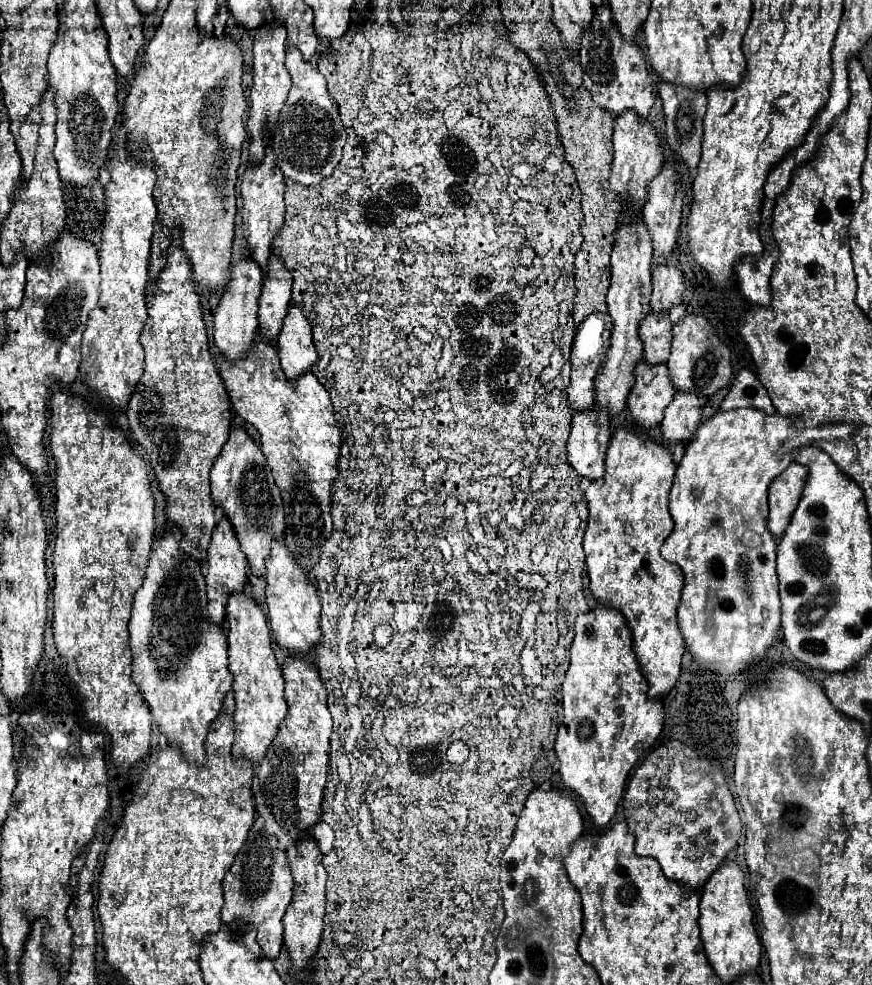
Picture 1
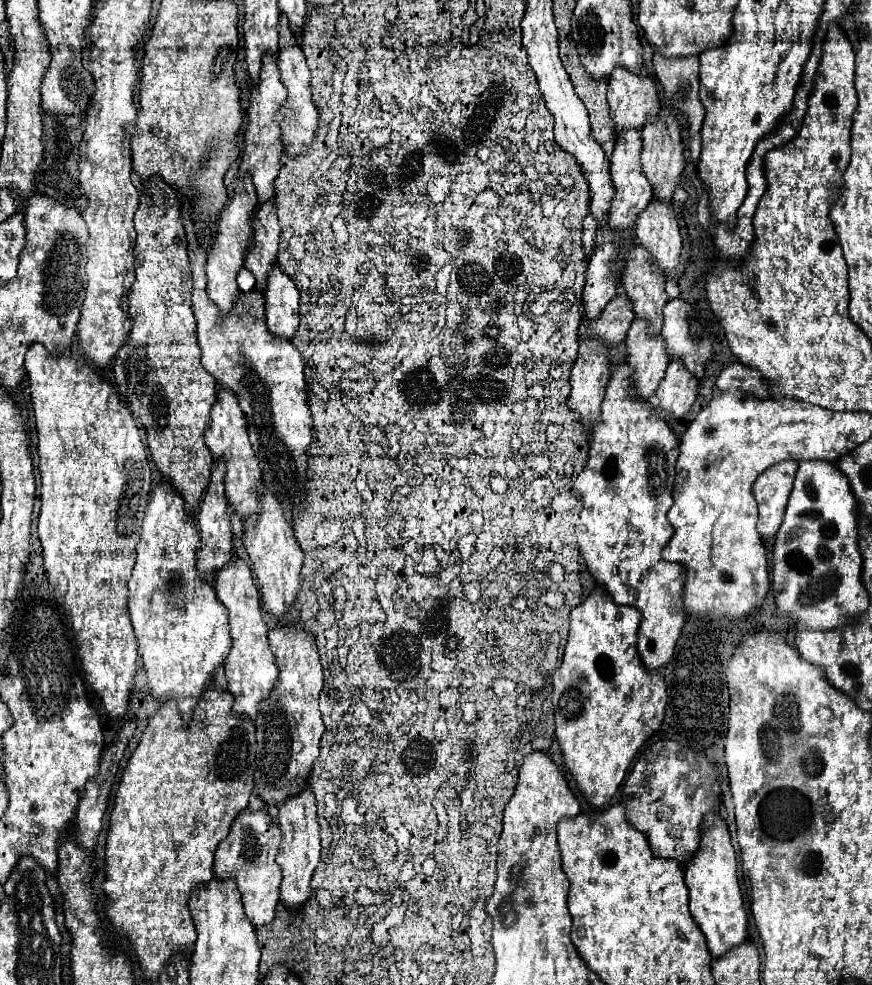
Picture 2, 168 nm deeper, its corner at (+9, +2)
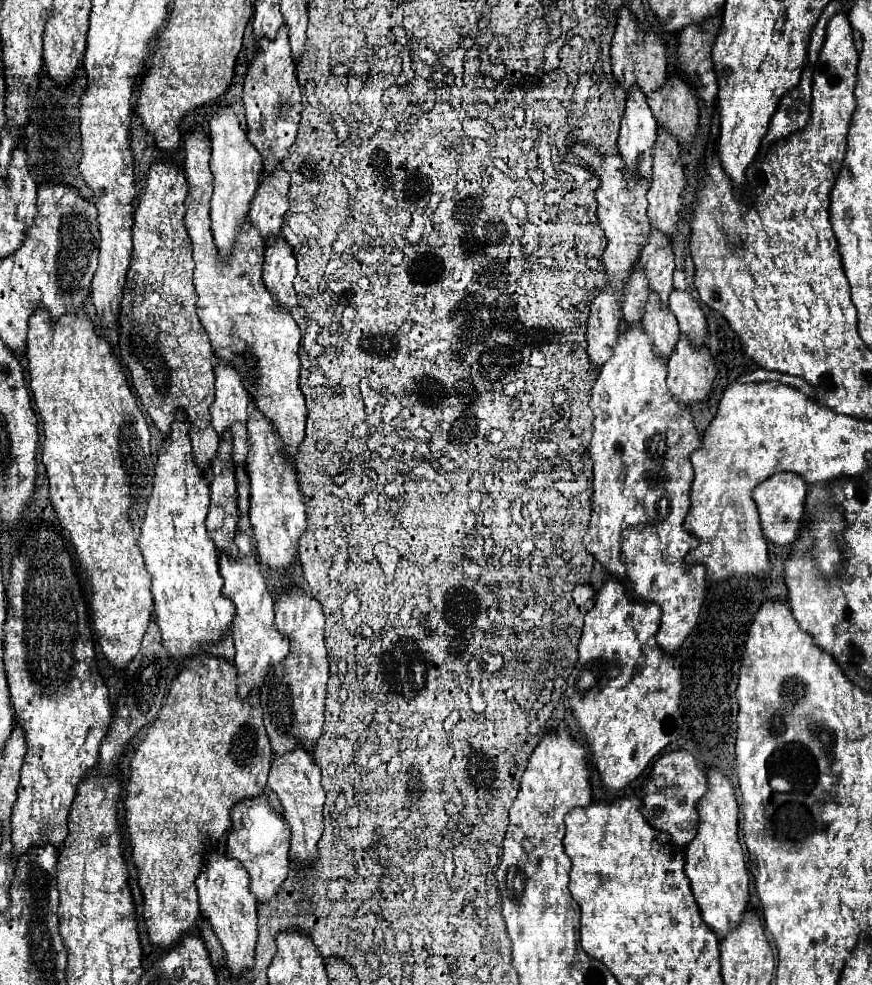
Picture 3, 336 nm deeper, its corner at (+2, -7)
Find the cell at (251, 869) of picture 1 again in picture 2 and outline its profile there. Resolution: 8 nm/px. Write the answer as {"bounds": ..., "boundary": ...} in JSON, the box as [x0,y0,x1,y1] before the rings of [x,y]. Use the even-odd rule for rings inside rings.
{"bounds":[214,810,282,928],"boundary":[[[244,810],[236,816],[228,838],[216,850],[214,856],[214,876],[224,882],[228,878],[236,880],[236,886],[242,894],[242,904],[246,916],[256,928],[262,928],[274,920],[276,906],[278,906],[278,890],[282,882],[282,872],[274,862],[278,848],[280,848],[280,828],[274,824],[272,816],[264,810]]]}

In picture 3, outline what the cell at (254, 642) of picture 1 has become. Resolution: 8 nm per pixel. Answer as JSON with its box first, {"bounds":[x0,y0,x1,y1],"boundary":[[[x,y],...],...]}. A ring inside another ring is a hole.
{"bounds":[219,531,289,697],"boundary":[[[243,531],[235,533],[235,543],[239,557],[233,559],[227,553],[219,553],[219,573],[225,581],[223,595],[235,603],[235,623],[233,623],[233,641],[235,641],[235,665],[237,665],[237,689],[239,697],[247,697],[253,689],[263,685],[265,675],[273,663],[279,663],[289,653],[289,641],[281,635],[273,623],[273,597],[267,589],[265,575],[255,557],[255,547],[251,537]]]}

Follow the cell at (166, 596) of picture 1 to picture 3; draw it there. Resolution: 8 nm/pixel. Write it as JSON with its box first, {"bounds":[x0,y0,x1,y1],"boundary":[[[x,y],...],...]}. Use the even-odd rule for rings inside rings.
{"bounds":[141,411,235,659],"boundary":[[[177,411],[171,433],[157,451],[153,493],[143,519],[141,551],[147,571],[153,575],[153,603],[165,649],[175,659],[197,655],[205,643],[217,643],[231,627],[235,607],[223,597],[223,579],[217,569],[217,549],[207,535],[205,517],[209,509],[209,479],[197,467],[189,441],[189,421]]]}

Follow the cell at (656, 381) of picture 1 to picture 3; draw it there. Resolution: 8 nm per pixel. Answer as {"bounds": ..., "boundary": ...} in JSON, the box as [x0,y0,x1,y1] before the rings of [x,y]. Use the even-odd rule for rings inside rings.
{"bounds":[641,291,681,359],"boundary":[[[651,291],[651,295],[649,295],[641,323],[647,329],[647,333],[653,337],[653,345],[655,345],[657,353],[661,357],[669,359],[681,331],[675,321],[675,315],[669,309],[663,309],[659,295],[655,291]]]}

